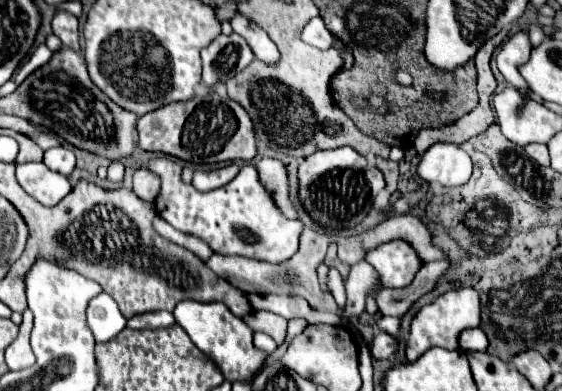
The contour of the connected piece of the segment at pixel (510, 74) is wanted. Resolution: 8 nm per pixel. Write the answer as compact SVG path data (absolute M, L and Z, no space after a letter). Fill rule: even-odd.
M516 33L512 35L506 43L502 43L500 51L498 51L498 69L504 75L504 79L508 81L508 85L512 85L520 95L526 95L530 91L530 87L526 85L526 81L520 75L520 65L526 63L526 59L530 59L530 41L528 41L528 33Z

